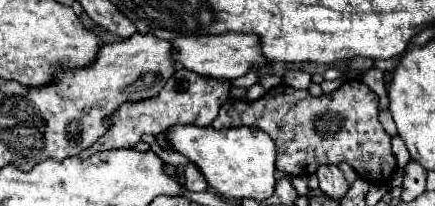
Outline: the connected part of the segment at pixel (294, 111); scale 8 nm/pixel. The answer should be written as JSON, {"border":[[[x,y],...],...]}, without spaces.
{"border":[[[344,81],[334,93],[320,97],[282,83],[256,101],[228,99],[212,127],[228,129],[236,125],[260,127],[268,133],[276,143],[276,171],[290,177],[312,175],[324,163],[348,163],[362,179],[384,185],[396,171],[390,135],[378,121],[378,95],[362,81]]]}

